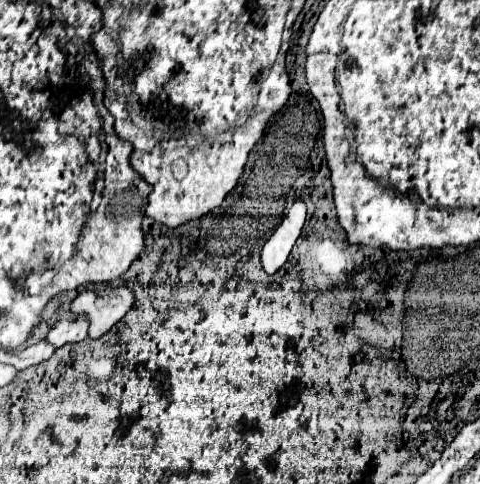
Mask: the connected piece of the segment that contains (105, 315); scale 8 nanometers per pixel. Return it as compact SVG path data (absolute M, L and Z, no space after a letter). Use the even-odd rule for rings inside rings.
M109 287L91 291L85 289L71 303L73 317L85 317L89 321L87 335L89 339L99 339L105 335L115 323L123 319L123 315L133 305L133 293L127 287Z

